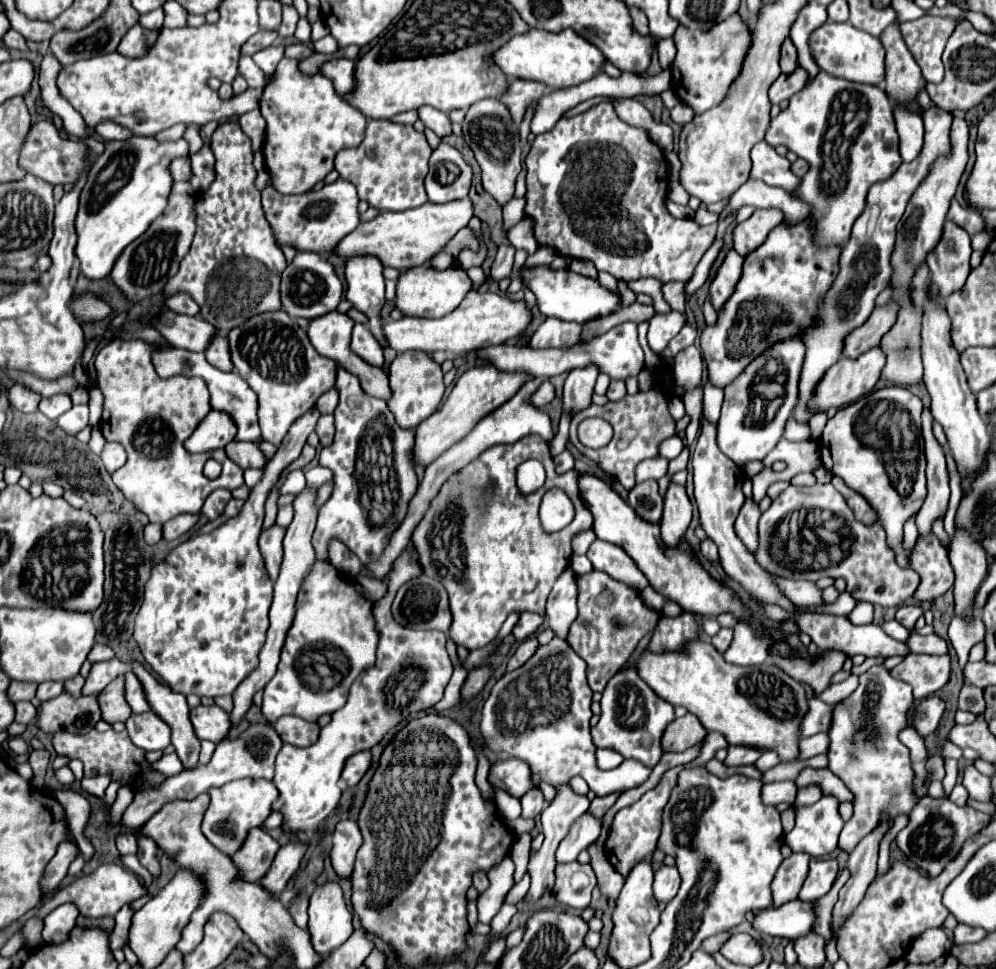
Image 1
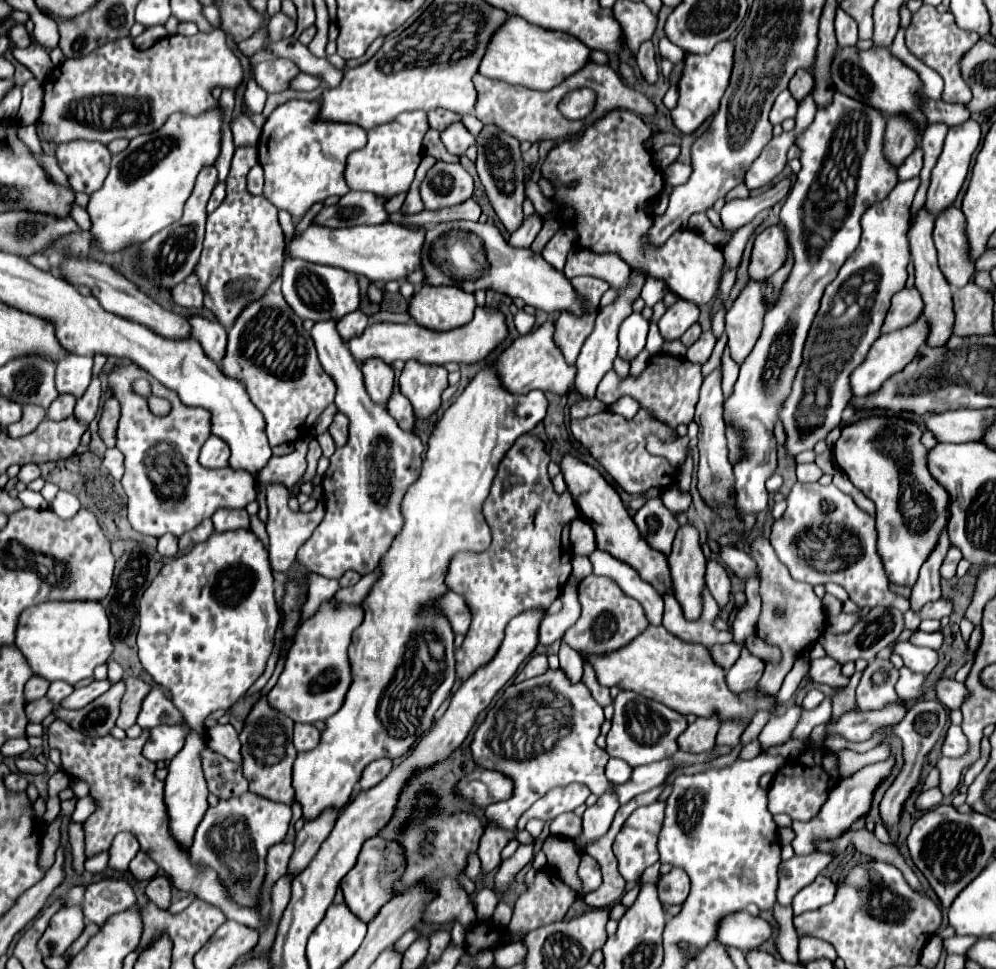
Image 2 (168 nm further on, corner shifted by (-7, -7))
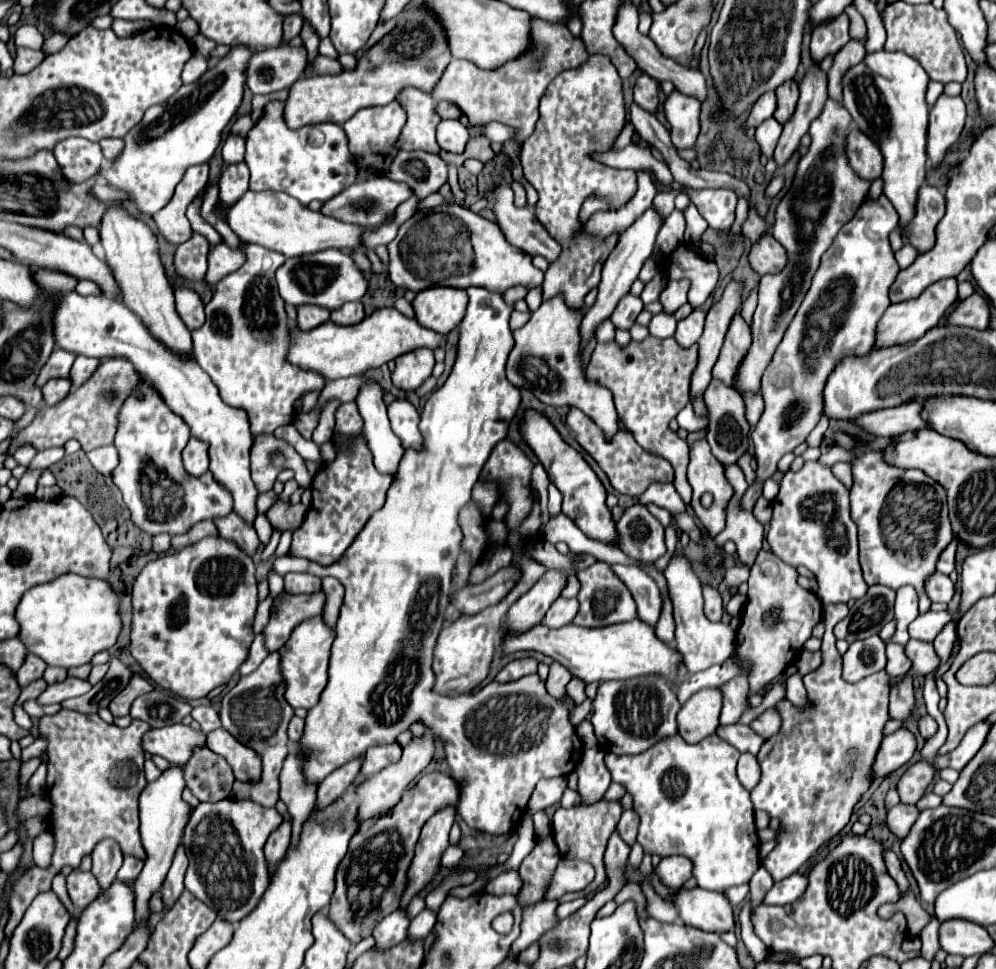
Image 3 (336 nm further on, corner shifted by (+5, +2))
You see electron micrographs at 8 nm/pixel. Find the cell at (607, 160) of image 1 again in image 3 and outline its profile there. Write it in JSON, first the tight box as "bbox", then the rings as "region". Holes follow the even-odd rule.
{"bbox":[666,245,719,307],"region":[[[679,245],[671,255],[671,262],[668,263],[666,268],[666,278],[669,281],[681,279],[687,279],[691,283],[689,287],[689,305],[691,307],[699,307],[707,301],[707,297],[711,295],[711,291],[717,287],[717,281],[719,281],[719,271],[717,271],[717,265],[711,263],[711,261],[701,261],[701,257],[697,257],[697,253],[693,253],[693,247],[691,245]]]}

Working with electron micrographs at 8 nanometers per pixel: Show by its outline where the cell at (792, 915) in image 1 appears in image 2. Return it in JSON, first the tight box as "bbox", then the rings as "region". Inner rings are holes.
{"bbox":[717,910,773,952],"region":[[[745,910],[727,914],[721,918],[717,928],[717,942],[723,946],[733,946],[743,952],[757,948],[761,942],[773,936],[773,926],[759,916],[751,916]]]}

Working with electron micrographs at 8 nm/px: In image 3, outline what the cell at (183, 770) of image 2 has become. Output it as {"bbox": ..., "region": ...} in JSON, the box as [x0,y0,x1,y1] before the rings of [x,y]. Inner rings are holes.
{"bbox":[133,765,191,923],"region":[[[169,765],[169,769],[165,769],[157,781],[147,783],[147,787],[141,793],[139,819],[141,819],[141,841],[147,851],[147,859],[145,859],[145,867],[133,887],[133,891],[135,891],[135,923],[141,923],[143,919],[147,919],[147,915],[149,915],[147,901],[153,893],[157,893],[161,889],[161,883],[173,863],[175,851],[183,839],[185,821],[189,819],[189,813],[191,813],[191,805],[183,799],[183,789],[185,789],[183,767]]]}

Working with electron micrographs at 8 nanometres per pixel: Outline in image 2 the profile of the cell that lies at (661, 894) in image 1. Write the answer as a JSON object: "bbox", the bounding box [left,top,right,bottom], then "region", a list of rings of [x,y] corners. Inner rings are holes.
{"bbox":[659,868,691,906],"region":[[[673,868],[669,874],[665,874],[659,880],[659,900],[669,906],[669,904],[683,904],[689,888],[691,888],[691,880],[685,874],[685,870],[681,868]]]}

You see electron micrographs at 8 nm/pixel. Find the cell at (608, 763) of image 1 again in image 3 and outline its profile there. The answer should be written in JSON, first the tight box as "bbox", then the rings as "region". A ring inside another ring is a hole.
{"bbox":[605,735,761,893],"region":[[[677,735],[655,743],[641,755],[605,755],[605,765],[611,771],[613,781],[625,785],[627,793],[633,795],[633,809],[641,817],[637,843],[643,847],[643,851],[659,857],[683,855],[691,859],[697,887],[717,893],[725,893],[729,887],[749,883],[749,879],[761,867],[753,803],[749,799],[749,791],[737,777],[739,755],[739,749],[719,739],[717,735],[709,735],[695,745],[685,743],[683,737]]]}

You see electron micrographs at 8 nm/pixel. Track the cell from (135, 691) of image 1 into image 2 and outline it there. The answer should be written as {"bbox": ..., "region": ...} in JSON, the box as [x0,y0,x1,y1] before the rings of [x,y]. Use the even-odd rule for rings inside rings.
{"bbox":[137,688,183,728],"region":[[[153,688],[147,694],[141,706],[141,714],[137,718],[137,724],[141,728],[155,728],[161,724],[177,726],[181,722],[183,722],[183,714],[173,706],[173,702],[159,688]]]}

